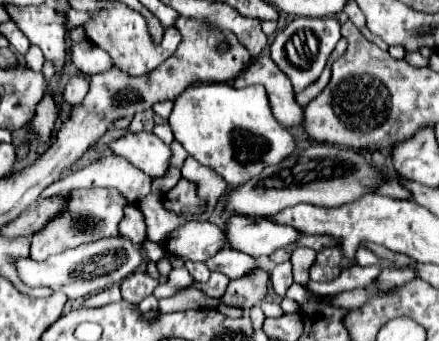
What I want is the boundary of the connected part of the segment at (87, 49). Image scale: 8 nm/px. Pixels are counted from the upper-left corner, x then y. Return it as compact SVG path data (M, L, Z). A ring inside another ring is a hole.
M73 41L69 53L71 53L73 65L79 71L83 71L85 75L95 75L95 73L113 65L111 57L103 49L99 49L97 45L93 45L91 41L81 41L81 43Z

